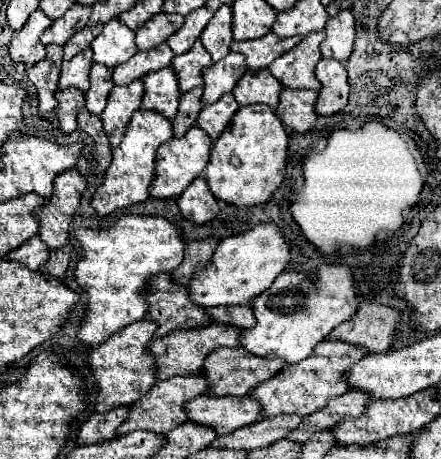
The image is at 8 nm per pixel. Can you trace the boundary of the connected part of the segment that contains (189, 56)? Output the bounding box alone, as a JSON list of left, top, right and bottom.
[171,39,213,93]

